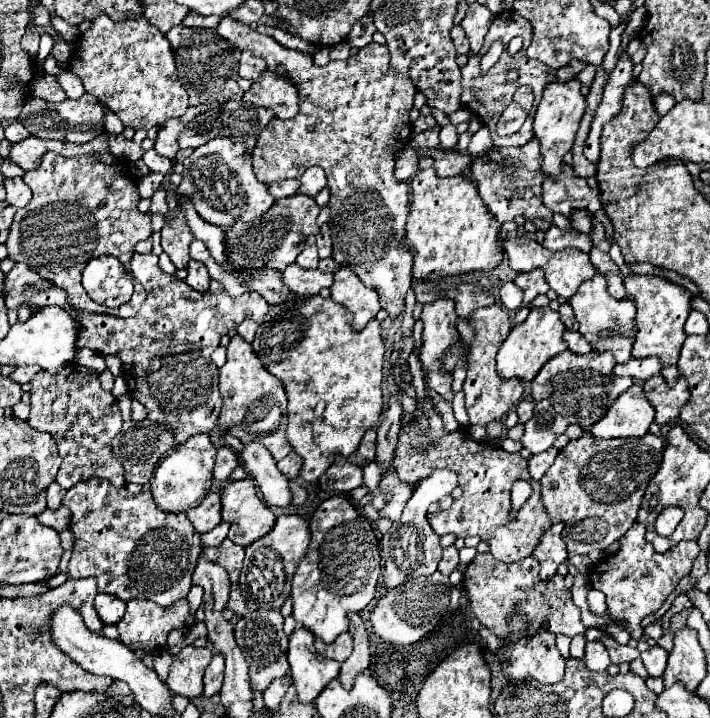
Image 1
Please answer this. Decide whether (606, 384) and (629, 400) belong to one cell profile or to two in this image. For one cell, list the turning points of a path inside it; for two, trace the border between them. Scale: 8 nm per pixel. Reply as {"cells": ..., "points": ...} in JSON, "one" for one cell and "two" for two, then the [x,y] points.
{"cells":"two","points":[[588,430],[594,423],[602,419],[608,412],[611,404],[614,404],[615,400],[633,385],[633,382]]}

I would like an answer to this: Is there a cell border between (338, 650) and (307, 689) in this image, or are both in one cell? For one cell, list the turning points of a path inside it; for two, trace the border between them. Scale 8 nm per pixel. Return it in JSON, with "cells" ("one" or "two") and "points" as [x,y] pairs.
{"cells":"two","points":[[315,637],[315,648],[322,655],[324,655],[324,657],[335,659],[336,661],[341,662]]}

